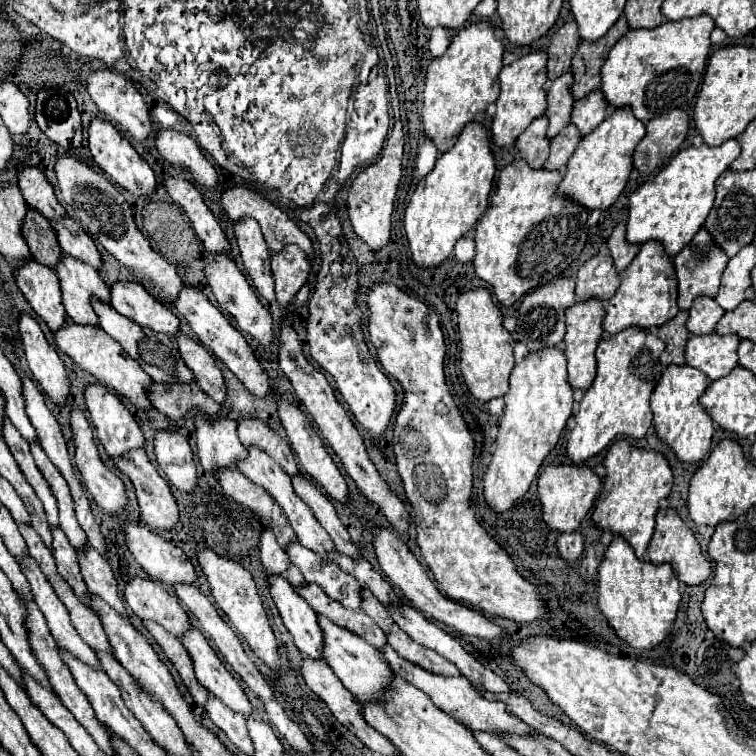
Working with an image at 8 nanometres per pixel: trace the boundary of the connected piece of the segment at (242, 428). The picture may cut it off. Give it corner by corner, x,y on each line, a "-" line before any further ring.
241,417
237,423
237,433
245,447
259,447
267,455
271,455
289,475
299,473
289,443
283,441
275,431
271,431
265,421
255,417

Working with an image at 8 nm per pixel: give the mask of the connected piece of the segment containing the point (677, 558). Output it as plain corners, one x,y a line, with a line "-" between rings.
661,509
657,513
655,535
647,547
647,559
653,561
655,565
669,563
673,567
677,579
685,585
701,585
711,575
711,563
703,557
693,531
681,521
681,517
673,509

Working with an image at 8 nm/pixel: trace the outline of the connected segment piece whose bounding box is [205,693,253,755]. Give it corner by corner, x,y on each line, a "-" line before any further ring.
209,693
205,709
209,713
209,719
227,735
227,739
243,753
253,755
253,745
247,733
245,717
233,709
229,709
225,703
221,703
215,695

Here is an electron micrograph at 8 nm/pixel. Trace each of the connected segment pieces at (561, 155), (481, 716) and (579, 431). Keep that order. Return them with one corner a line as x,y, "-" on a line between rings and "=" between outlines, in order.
569,123
555,139
551,139
551,153
549,153
547,161
543,163
543,167
547,171
563,171
565,169
565,163
573,155
577,143
581,141
581,135
575,129
577,127
=
385,643
385,647
381,647
379,651
383,653
383,657
387,659
387,663
389,663
389,667
391,667
393,671
397,671
405,681
409,681
409,683
415,685
417,689
425,691
441,711
445,711
447,715
451,715
451,717
457,719
459,723
465,723
467,727
477,729
477,731
489,731
489,733
493,733
493,735
499,735
499,731
517,733
517,735
531,733
531,727
529,727
529,725
525,725
521,719
517,719
517,717
513,717
513,715
509,715
509,713
505,711
505,703
483,699
483,697
469,685
469,679
467,679
467,677
463,677
463,675
459,675
459,677
433,675
433,673
425,671
423,667
417,667
417,665
405,661
405,659
401,659
401,657
393,651
393,647
389,647
387,643
=
629,327
599,341
595,353
597,377
579,403
579,411
575,415
577,425
567,441
567,457
573,465
585,463
619,437
641,439
647,433
653,421
649,399
663,373
663,365
659,363
663,349
665,343
661,343
653,329
639,327

